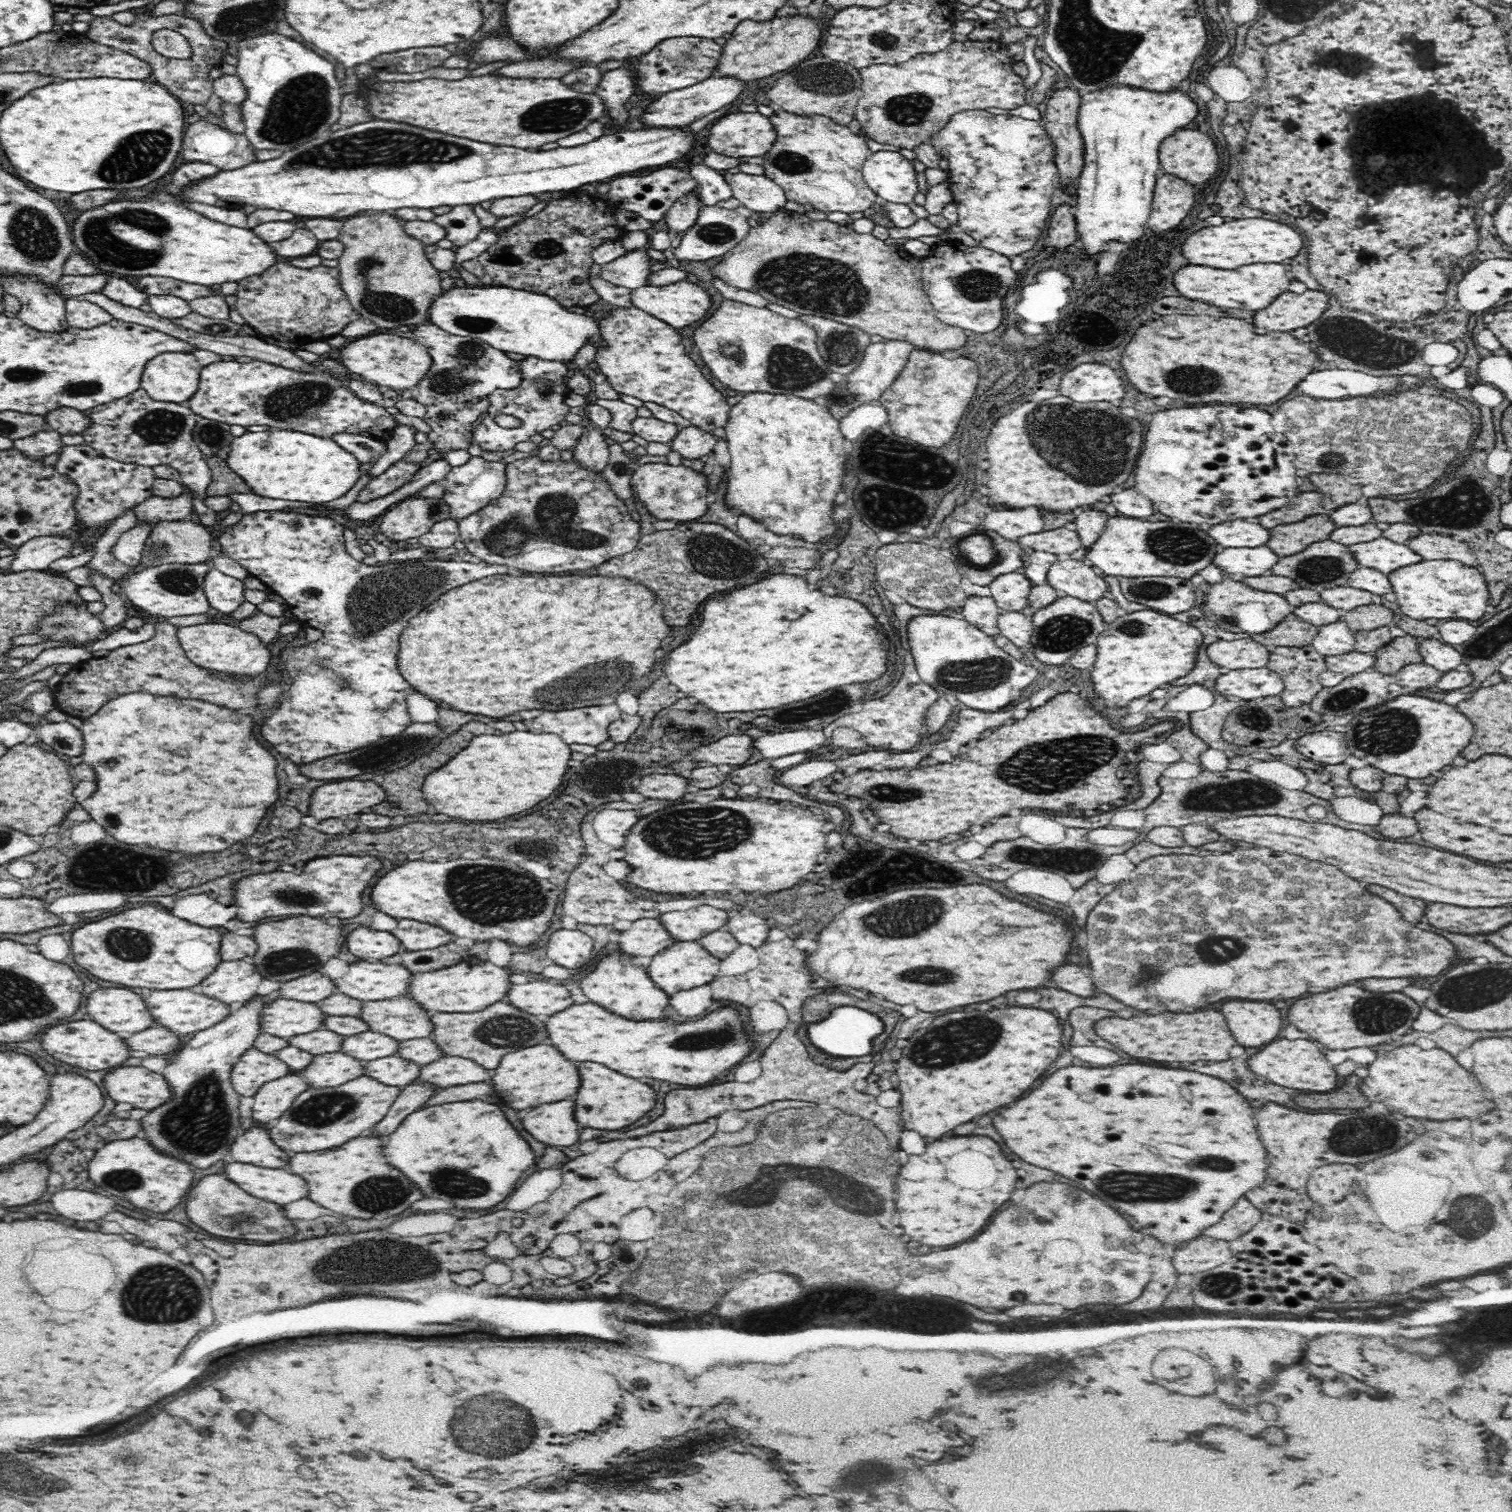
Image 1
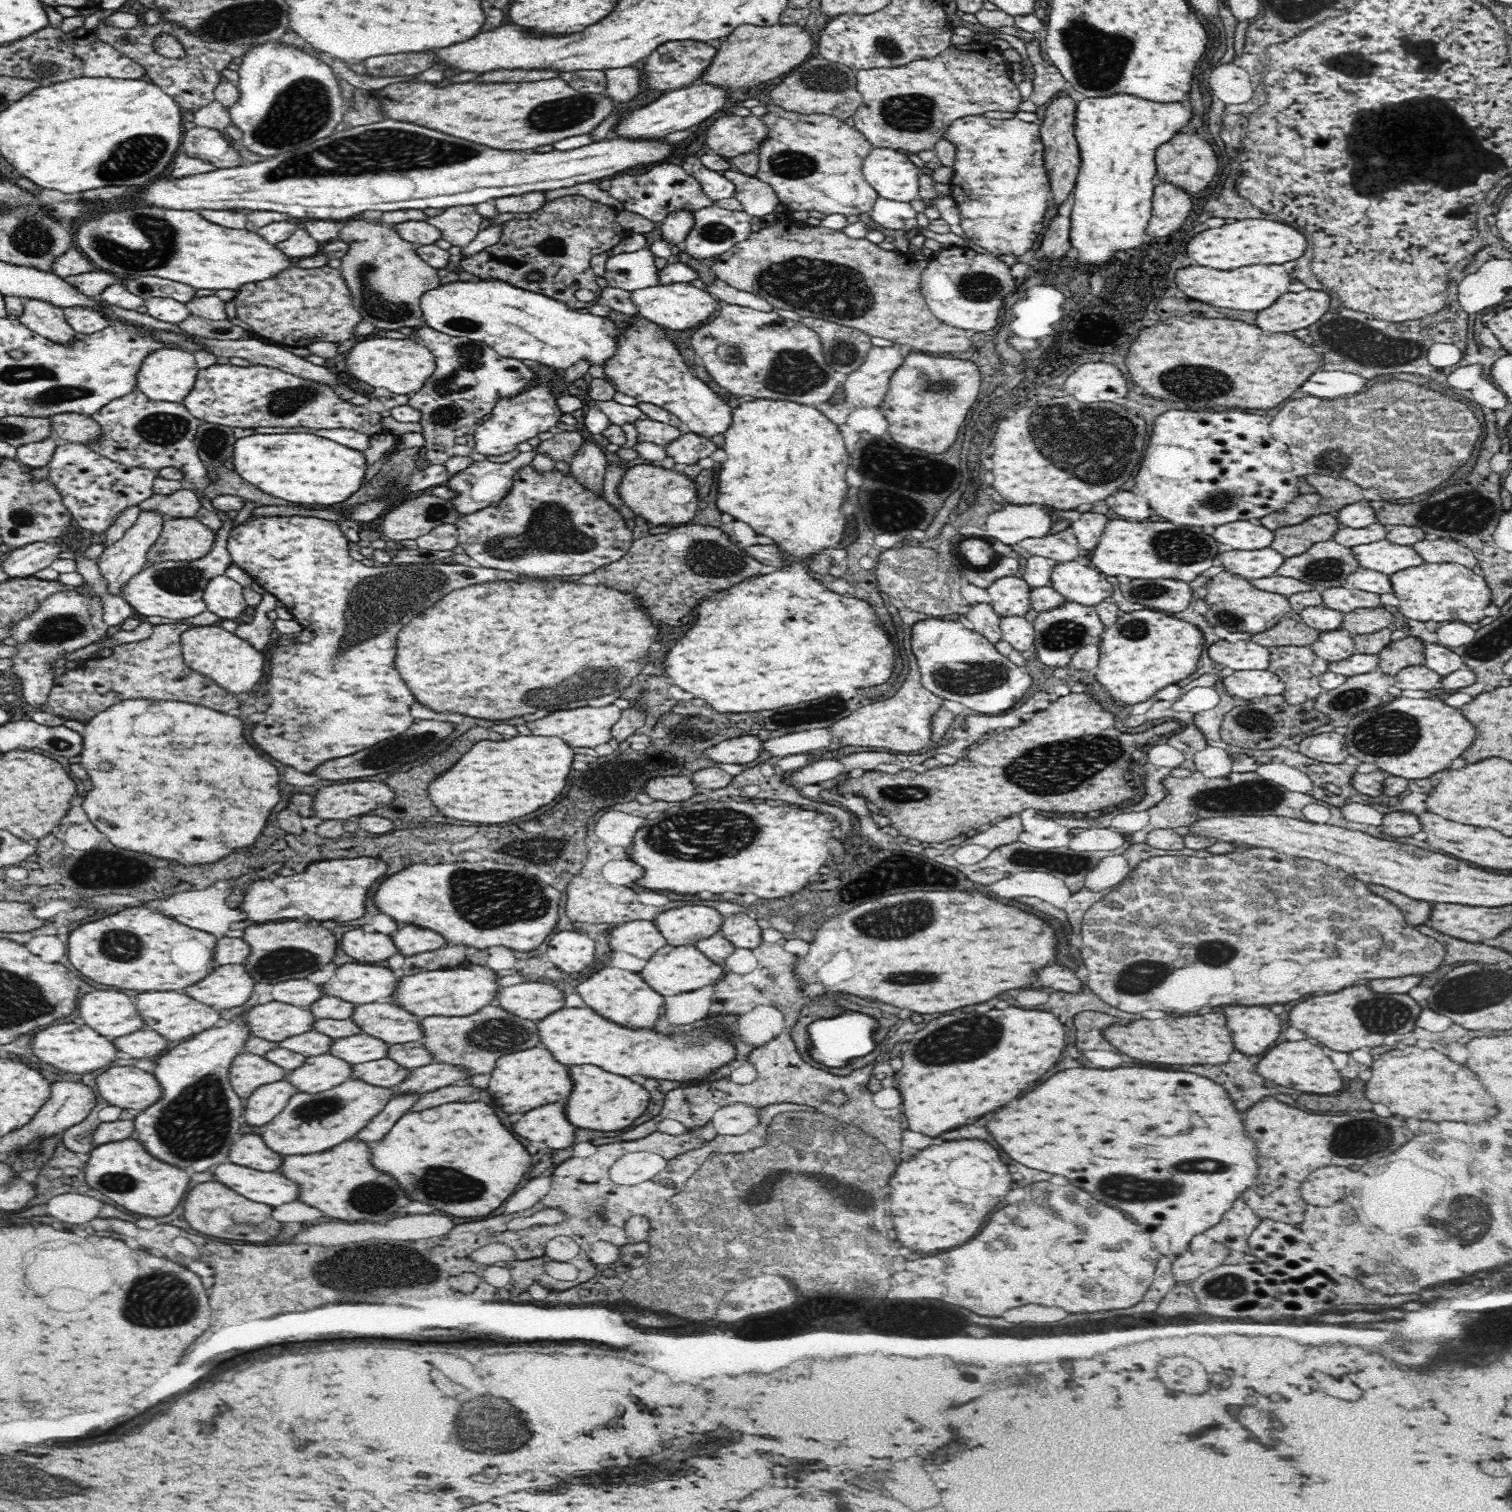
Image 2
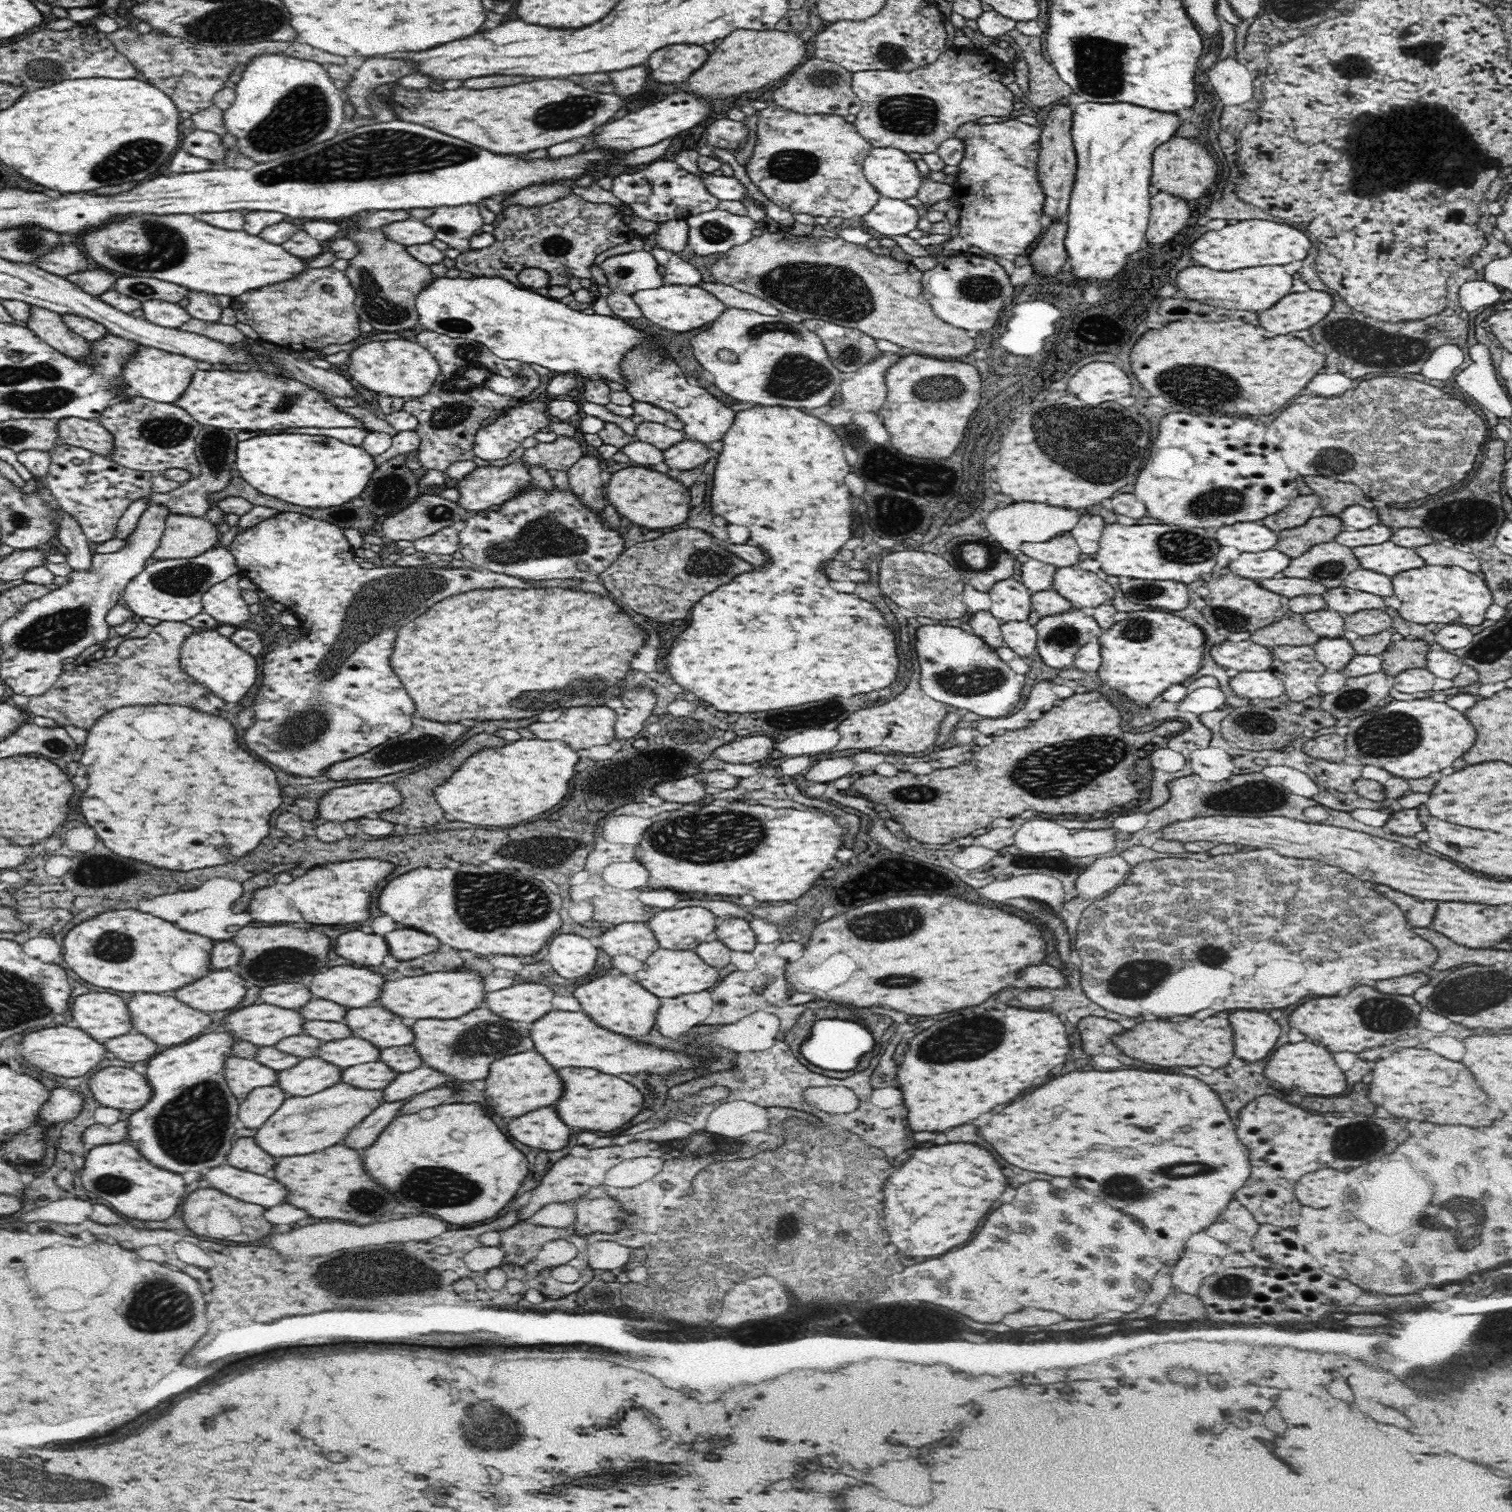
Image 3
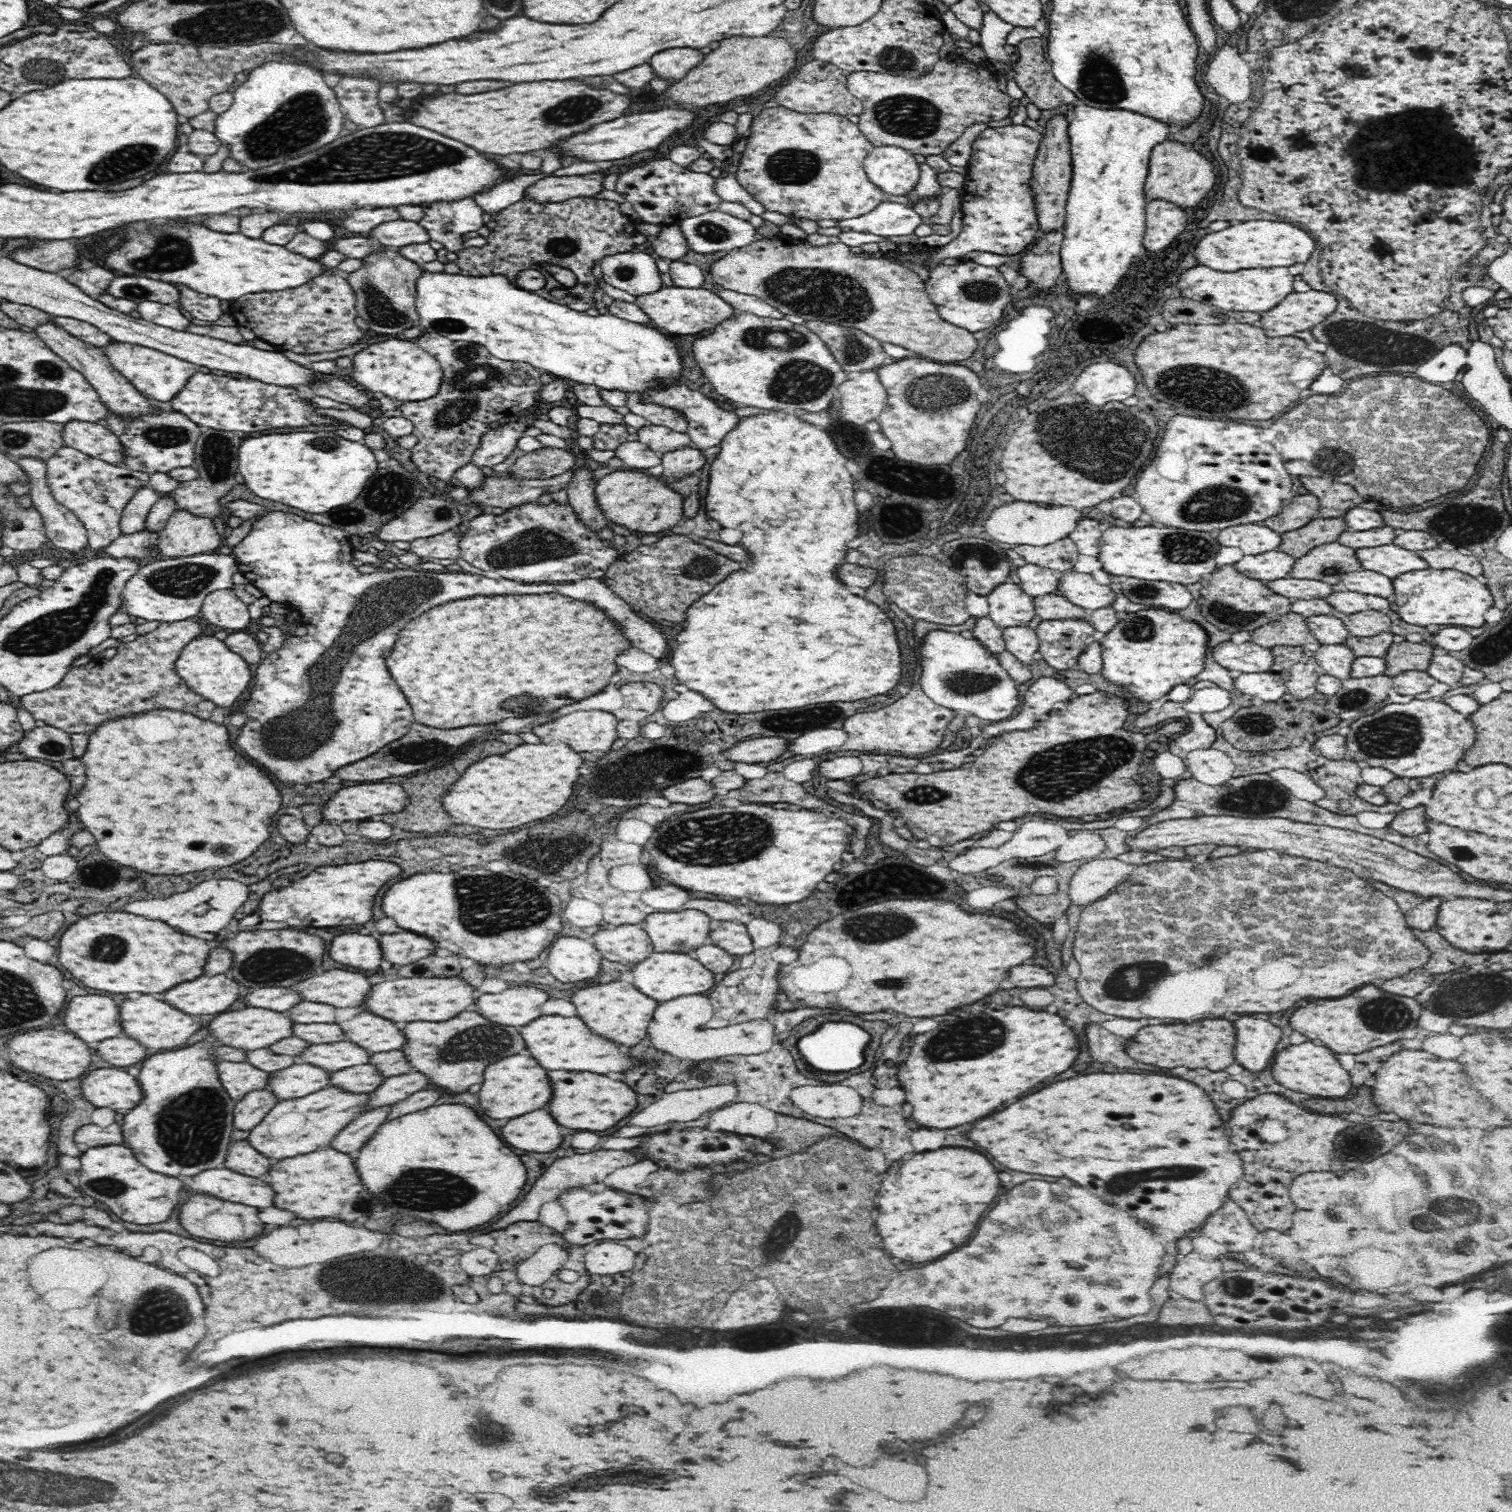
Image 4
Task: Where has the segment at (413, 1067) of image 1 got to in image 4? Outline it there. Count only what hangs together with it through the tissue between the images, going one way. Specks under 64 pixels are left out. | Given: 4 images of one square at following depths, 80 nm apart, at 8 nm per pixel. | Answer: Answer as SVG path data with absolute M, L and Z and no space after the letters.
M376 1064L356 1065L332 1073L331 1086L356 1093L374 1093L380 1088L386 1075Z

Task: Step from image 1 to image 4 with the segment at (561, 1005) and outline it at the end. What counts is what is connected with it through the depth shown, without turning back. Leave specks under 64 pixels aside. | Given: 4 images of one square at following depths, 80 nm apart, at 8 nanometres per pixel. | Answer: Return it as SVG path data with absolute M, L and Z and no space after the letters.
M508 988L501 993L485 993L480 995L472 1011L483 1014L488 1021L496 1024L519 1025L521 1028L542 1016L542 1005L548 996L539 988Z

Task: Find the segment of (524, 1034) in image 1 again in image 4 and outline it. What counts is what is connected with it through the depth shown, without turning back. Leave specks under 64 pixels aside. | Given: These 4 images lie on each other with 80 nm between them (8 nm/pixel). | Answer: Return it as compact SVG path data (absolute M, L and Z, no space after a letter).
M465 1010L452 1020L409 1022L402 1030L407 1042L401 1051L414 1071L426 1072L437 1090L460 1094L474 1084L482 1085L484 1070L507 1056L527 1054L527 1043L519 1025L496 1024L483 1014Z

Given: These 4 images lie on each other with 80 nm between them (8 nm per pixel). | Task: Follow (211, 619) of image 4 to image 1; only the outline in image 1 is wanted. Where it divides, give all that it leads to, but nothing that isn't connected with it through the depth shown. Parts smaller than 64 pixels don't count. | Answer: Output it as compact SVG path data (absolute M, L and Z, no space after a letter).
M210 568L205 576L203 591L218 613L231 615L245 602L243 581L230 577L216 568Z

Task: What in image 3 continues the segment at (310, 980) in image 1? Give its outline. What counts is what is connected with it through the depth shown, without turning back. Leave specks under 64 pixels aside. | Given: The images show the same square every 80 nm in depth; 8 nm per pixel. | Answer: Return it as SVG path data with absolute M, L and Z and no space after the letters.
M279 983L265 986L259 992L259 999L264 1004L279 1005L280 1008L300 1008L310 1002L314 996L302 983Z

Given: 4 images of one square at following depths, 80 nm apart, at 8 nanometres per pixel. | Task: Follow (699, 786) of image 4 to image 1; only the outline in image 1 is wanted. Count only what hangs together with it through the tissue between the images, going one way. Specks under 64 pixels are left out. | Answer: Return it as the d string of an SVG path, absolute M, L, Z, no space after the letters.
M648 774L634 790L646 798L676 801L693 788L686 775Z

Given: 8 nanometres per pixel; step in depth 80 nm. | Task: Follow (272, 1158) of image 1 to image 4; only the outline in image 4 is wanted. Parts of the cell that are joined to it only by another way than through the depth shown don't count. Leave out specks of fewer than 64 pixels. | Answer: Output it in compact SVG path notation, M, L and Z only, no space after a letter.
M248 1140L232 1142L225 1163L226 1168L236 1172L246 1173L248 1176L262 1176L270 1170L270 1160L262 1156L259 1149Z

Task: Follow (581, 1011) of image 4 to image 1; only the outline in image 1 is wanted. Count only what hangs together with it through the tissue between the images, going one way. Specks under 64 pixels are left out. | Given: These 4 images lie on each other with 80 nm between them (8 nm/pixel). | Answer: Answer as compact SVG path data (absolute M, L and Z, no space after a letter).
M620 954L602 958L595 970L578 983L590 1002L604 1004L610 1012L616 1012L618 1016L632 1016L632 1020L656 1020L664 1016L664 1008L668 1006L669 994L655 985L644 968L622 966Z

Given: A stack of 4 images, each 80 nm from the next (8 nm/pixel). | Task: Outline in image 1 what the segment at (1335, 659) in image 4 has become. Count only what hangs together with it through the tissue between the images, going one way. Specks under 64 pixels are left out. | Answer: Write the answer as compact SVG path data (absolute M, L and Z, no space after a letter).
M1344 620L1320 627L1318 634L1314 637L1311 645L1316 649L1316 652L1324 656L1340 656L1340 654L1348 654L1355 650L1355 632L1348 628Z

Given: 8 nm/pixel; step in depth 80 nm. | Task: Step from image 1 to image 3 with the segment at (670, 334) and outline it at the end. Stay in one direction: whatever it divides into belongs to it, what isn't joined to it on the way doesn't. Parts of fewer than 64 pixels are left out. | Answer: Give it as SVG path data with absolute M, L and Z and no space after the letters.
M630 348L620 360L620 374L624 385L634 401L647 402L676 415L684 423L685 438L697 440L702 444L723 440L730 430L735 418L735 412L726 407L706 389L692 386L686 382L678 363L668 354L660 358L656 348Z

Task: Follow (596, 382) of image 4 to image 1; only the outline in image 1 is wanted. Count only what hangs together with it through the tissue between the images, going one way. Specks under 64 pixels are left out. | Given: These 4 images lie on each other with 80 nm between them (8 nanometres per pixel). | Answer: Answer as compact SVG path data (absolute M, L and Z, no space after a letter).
M452 287L442 291L428 309L428 322L445 330L448 334L471 337L482 340L485 344L499 348L502 352L516 352L522 356L538 356L542 360L562 360L570 363L582 344L593 342L597 348L601 346L600 321L593 316L571 312L560 302L546 295L516 290L508 287Z

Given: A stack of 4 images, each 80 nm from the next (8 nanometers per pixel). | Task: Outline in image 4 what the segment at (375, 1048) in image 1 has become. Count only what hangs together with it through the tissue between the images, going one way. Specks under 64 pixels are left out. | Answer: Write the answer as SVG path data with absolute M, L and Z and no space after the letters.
M342 1040L332 1044L314 1044L301 1052L295 1062L310 1062L328 1069L332 1073L356 1065L366 1064L371 1053L355 1041Z

